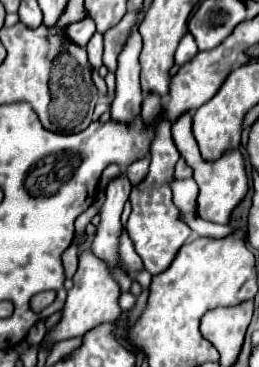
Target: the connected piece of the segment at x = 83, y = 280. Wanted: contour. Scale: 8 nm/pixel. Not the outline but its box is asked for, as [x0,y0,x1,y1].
[41,250,121,350]

